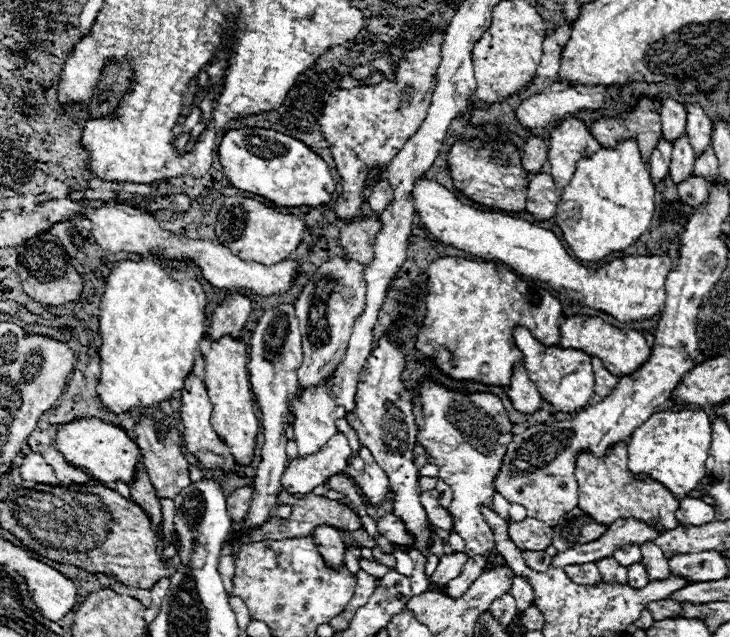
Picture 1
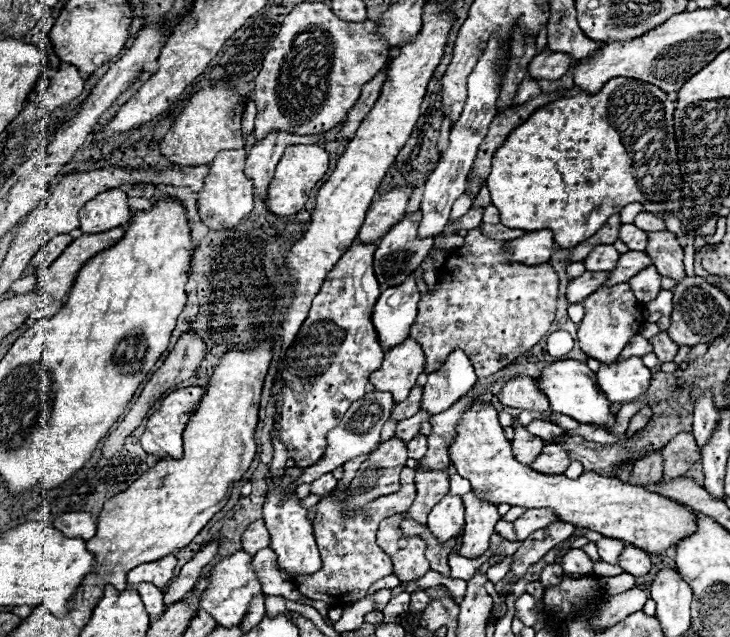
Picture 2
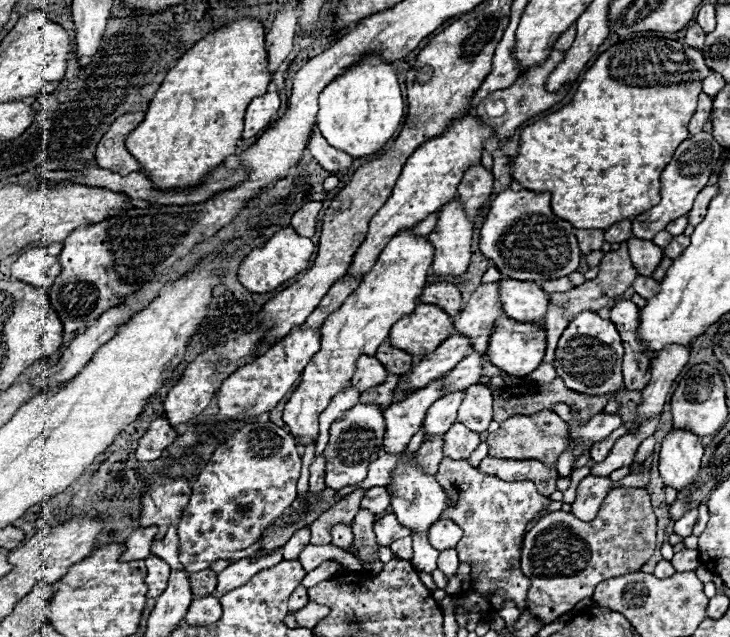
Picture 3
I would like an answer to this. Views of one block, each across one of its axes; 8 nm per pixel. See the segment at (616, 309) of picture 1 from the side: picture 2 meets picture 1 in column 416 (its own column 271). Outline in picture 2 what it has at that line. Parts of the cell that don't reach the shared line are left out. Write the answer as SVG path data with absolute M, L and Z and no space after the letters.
M296 144L286 148L282 160L276 166L276 174L268 186L268 198L266 198L266 208L268 212L272 212L276 218L290 218L296 212L300 212L308 198L310 192L314 190L314 186L322 180L322 176L328 170L328 152L320 146L306 146L306 144Z

